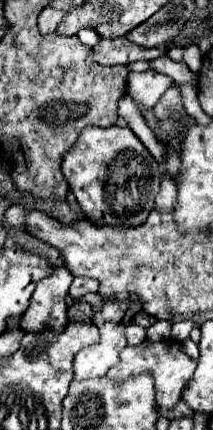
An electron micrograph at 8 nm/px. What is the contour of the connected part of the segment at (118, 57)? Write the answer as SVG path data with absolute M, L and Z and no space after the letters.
M115 38L115 40L101 40L99 46L93 50L95 62L103 66L117 66L117 64L131 64L137 60L155 60L163 56L169 50L169 44L155 46L155 48L143 48L129 38Z

